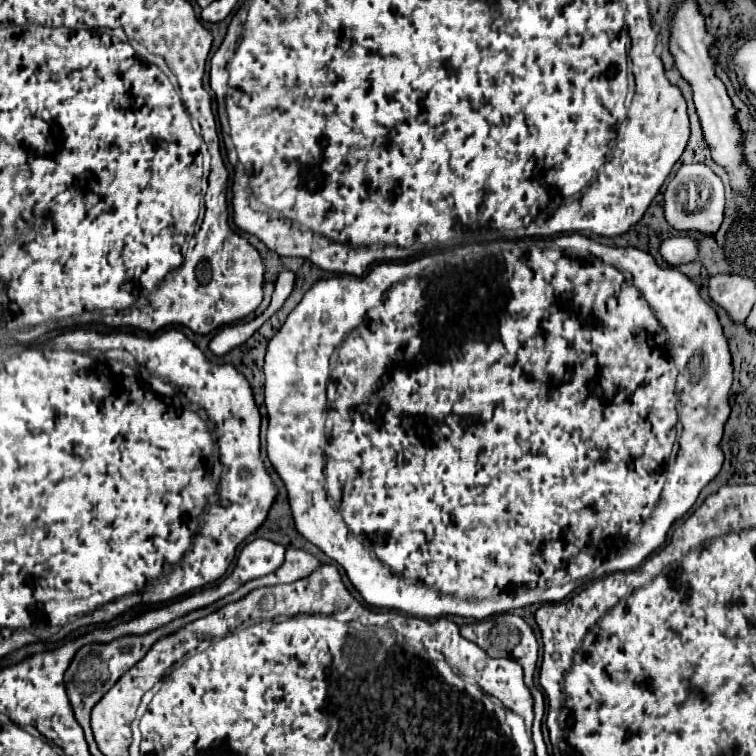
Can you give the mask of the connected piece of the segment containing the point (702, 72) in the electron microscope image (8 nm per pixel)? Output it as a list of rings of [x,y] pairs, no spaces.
[[[684,2],[674,12],[674,20],[670,22],[670,52],[674,56],[674,64],[680,70],[680,74],[690,82],[694,90],[694,102],[696,110],[702,122],[704,138],[708,146],[712,148],[712,158],[724,166],[730,174],[730,186],[734,190],[750,188],[752,168],[744,166],[742,160],[742,142],[740,142],[740,126],[734,122],[736,110],[732,106],[732,100],[726,94],[726,86],[716,78],[712,58],[708,56],[708,34],[704,26],[704,16],[698,12],[698,6],[694,2]]]

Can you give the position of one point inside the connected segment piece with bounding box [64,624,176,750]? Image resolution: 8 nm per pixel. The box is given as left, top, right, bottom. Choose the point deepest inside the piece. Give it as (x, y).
(95, 669)

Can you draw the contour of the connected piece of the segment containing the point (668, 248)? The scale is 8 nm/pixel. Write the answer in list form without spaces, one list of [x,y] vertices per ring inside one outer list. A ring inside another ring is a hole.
[[[674,236],[662,242],[660,252],[664,260],[672,266],[694,262],[698,260],[698,240],[692,236]]]

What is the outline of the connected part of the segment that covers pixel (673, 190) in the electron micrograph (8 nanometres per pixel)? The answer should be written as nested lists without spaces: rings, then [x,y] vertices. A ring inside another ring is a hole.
[[[686,164],[670,180],[664,194],[664,214],[676,230],[698,230],[700,234],[714,234],[722,224],[724,214],[724,184],[708,168],[708,164]]]

